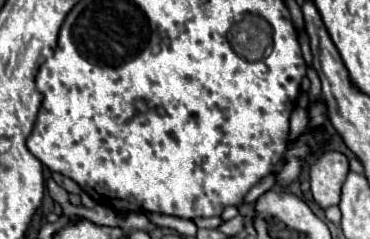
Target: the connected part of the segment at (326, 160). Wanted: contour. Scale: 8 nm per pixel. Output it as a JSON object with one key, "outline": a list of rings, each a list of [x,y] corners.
{"outline":[[[339,151],[323,153],[311,167],[309,167],[309,183],[313,201],[327,209],[339,203],[341,185],[349,173],[349,161]]]}

